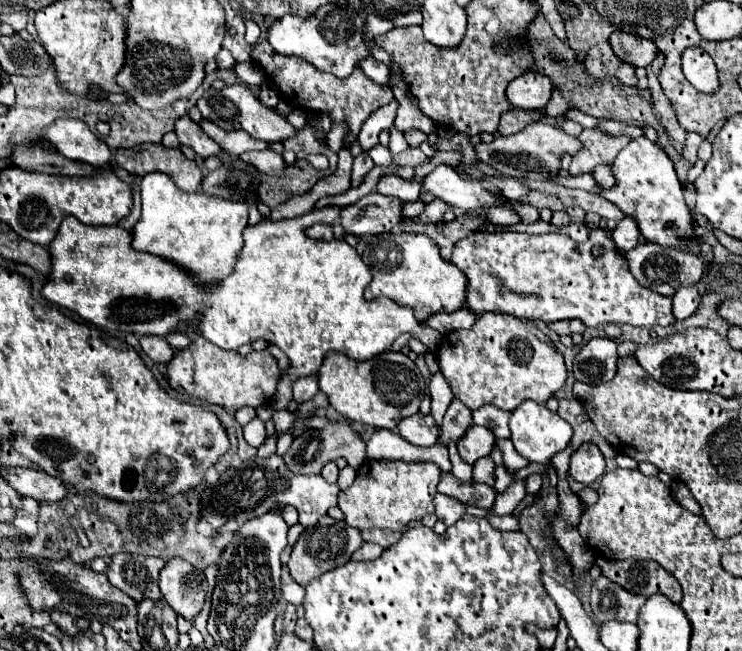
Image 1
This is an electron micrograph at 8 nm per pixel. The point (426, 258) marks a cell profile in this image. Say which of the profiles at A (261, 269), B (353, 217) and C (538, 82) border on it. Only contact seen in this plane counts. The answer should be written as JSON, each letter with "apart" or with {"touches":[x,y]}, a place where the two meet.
{"A":{"touches":[385,296]},"B":{"touches":[383,233]},"C":"apart"}

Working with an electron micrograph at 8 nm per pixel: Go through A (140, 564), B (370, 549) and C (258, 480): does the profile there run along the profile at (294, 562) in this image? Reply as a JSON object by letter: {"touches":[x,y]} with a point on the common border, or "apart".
{"A":"apart","B":{"touches":[357,549]},"C":{"touches":[316,522]}}

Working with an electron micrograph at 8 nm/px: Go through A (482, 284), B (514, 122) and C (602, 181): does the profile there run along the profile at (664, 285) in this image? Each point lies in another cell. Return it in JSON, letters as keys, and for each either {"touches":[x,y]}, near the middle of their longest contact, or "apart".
{"A":{"touches":[640,282]},"B":"apart","C":"apart"}

